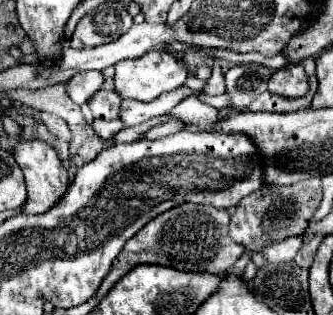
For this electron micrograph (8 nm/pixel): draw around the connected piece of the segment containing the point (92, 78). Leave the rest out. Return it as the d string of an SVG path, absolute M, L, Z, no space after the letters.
M81 72L67 80L67 94L75 104L85 104L103 86L101 72Z

